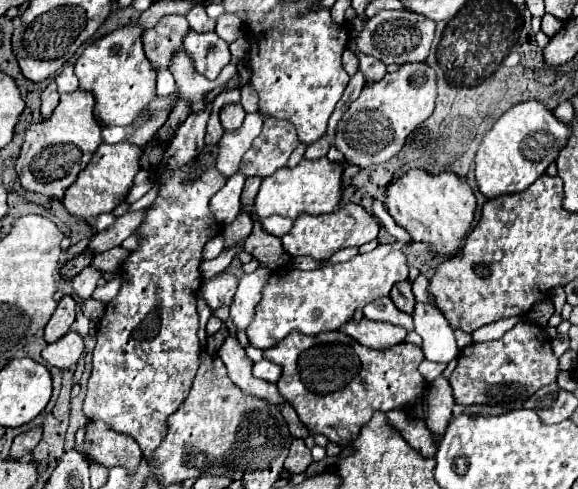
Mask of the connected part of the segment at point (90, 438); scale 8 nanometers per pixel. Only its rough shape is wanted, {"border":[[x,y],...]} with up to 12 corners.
{"border":[[92,420],[82,446],[104,468],[136,466],[140,448],[130,436]]}

